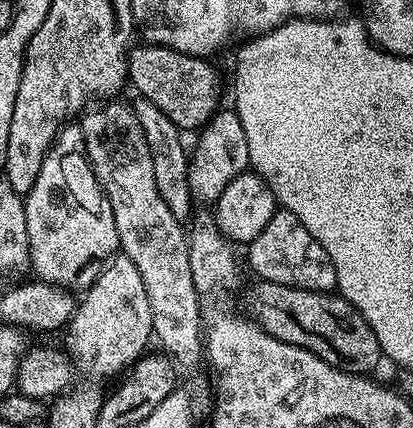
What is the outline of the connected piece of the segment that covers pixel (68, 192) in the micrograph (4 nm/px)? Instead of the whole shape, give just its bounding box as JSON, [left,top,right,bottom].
[25,122,119,290]

